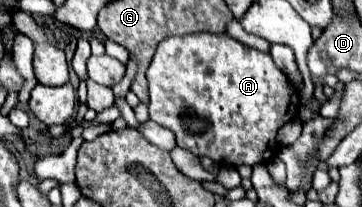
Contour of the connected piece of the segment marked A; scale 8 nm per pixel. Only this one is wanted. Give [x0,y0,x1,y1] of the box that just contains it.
[146,33,300,167]

